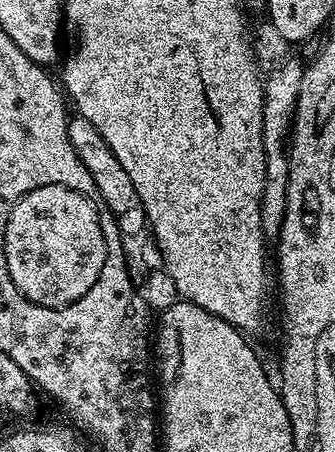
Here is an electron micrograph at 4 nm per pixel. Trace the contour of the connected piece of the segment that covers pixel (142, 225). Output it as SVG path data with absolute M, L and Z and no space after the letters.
M78 114L70 117L68 140L75 149L75 154L79 156L79 160L83 161L83 166L91 173L91 178L95 181L98 199L103 200L102 205L112 212L113 218L120 228L122 242L126 246L125 263L128 266L128 274L134 285L142 285L151 270L149 262L153 246L147 234L146 236L140 234L142 231L146 231L148 222L146 210L143 208L139 194L135 192L135 184L132 183L131 176L128 176L127 172L124 171L119 160L115 159L115 154L111 152L110 146L103 140L103 136L99 135L99 130L85 117Z

